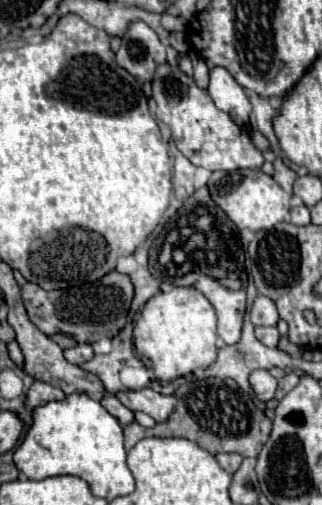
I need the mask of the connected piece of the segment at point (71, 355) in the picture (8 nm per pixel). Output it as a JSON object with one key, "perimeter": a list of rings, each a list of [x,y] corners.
{"perimeter":[[[77,345],[77,347],[71,347],[71,349],[67,349],[65,351],[65,359],[69,361],[69,363],[75,363],[75,365],[83,365],[85,361],[89,361],[91,357],[95,355],[95,351],[93,351],[93,345]]]}

